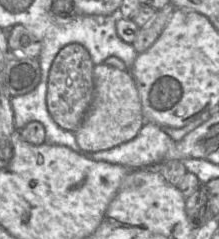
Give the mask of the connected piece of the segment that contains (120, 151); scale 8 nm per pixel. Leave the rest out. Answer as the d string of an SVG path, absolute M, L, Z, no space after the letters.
M146 121L137 136L132 140L107 150L89 152L89 154L95 156L97 159L101 159L96 161L120 164L130 169L148 168L167 161L166 155L175 144L176 141L174 141L161 126L152 121Z

